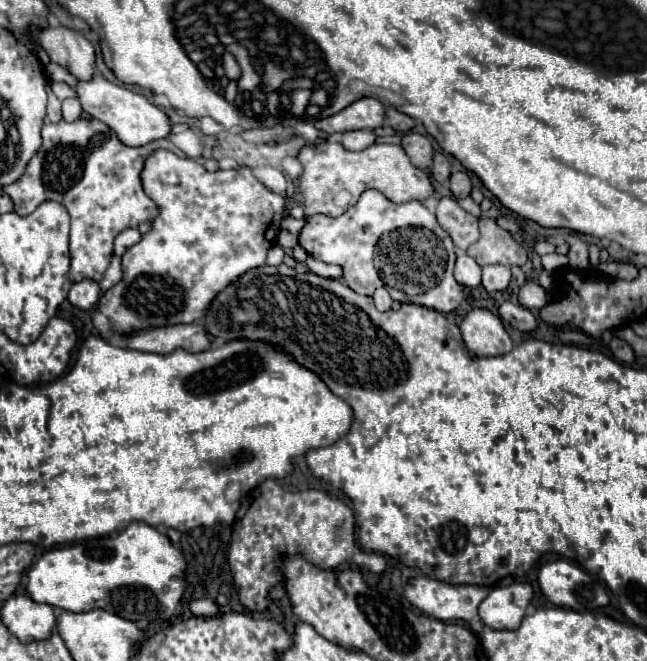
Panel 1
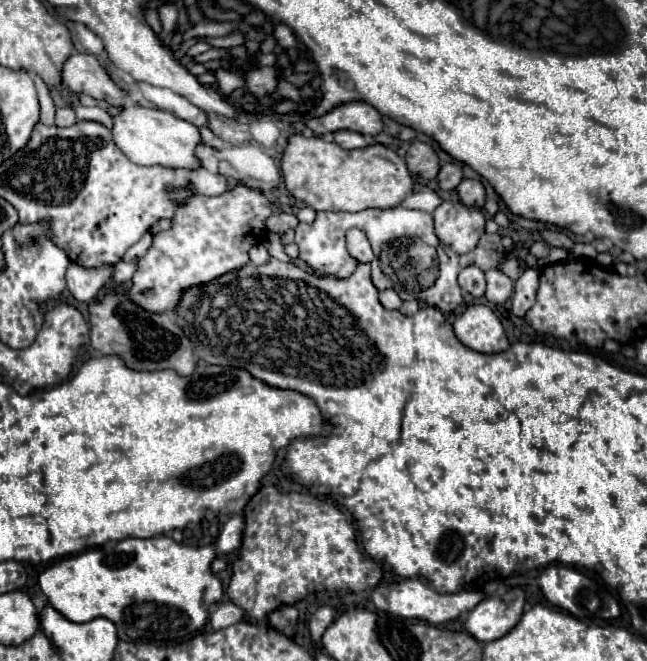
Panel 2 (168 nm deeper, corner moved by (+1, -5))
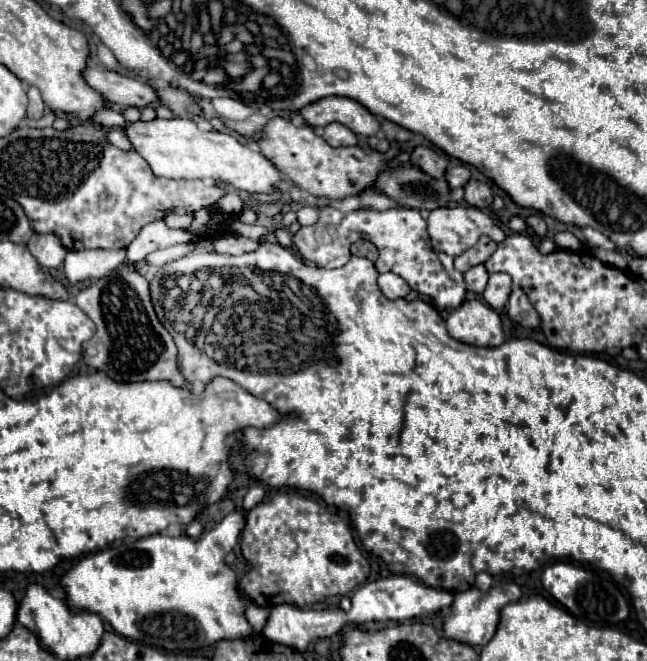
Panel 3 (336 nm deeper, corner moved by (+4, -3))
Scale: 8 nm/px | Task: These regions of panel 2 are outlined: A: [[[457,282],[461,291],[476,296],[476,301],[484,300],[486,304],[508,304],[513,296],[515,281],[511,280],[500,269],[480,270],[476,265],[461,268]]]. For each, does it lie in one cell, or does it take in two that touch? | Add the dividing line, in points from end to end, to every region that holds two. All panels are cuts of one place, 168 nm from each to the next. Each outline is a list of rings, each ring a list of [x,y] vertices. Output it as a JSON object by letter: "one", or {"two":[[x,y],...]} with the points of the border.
{"A":{"two":[[485,271],[484,281],[486,286],[483,298]]}}

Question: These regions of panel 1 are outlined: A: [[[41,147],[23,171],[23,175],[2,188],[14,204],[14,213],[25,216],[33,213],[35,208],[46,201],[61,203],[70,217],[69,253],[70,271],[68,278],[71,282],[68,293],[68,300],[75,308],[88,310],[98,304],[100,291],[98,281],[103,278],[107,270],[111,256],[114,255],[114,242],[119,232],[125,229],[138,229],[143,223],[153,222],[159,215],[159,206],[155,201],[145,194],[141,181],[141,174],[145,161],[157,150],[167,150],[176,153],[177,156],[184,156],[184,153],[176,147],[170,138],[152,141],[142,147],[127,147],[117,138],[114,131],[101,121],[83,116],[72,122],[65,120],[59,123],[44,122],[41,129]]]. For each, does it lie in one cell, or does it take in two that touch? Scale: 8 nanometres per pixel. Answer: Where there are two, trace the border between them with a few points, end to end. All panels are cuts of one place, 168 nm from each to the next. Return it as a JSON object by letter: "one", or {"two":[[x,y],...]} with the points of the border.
{"A":{"two":[[97,282],[92,278],[81,278],[71,283]]}}

